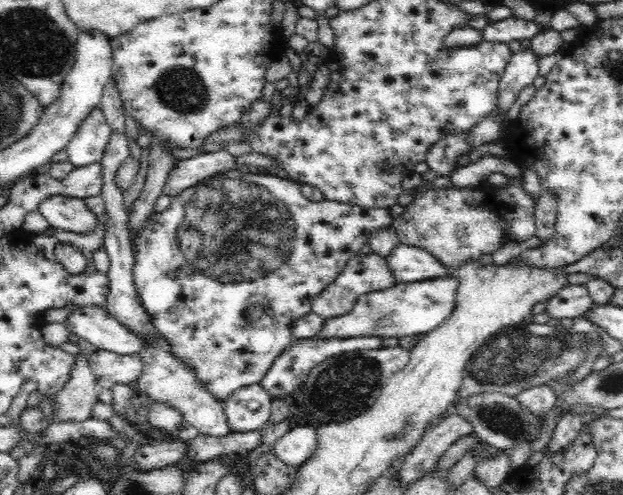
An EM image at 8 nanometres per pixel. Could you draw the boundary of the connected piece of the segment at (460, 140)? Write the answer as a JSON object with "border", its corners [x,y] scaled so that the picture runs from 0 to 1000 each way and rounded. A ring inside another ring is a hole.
{"border":[[[751,263],[743,269],[717,269],[708,285],[701,285],[685,309],[682,325],[687,337],[698,343],[705,356],[722,356],[724,347],[737,337],[730,333],[734,315],[756,299],[746,289],[750,267]]]}

